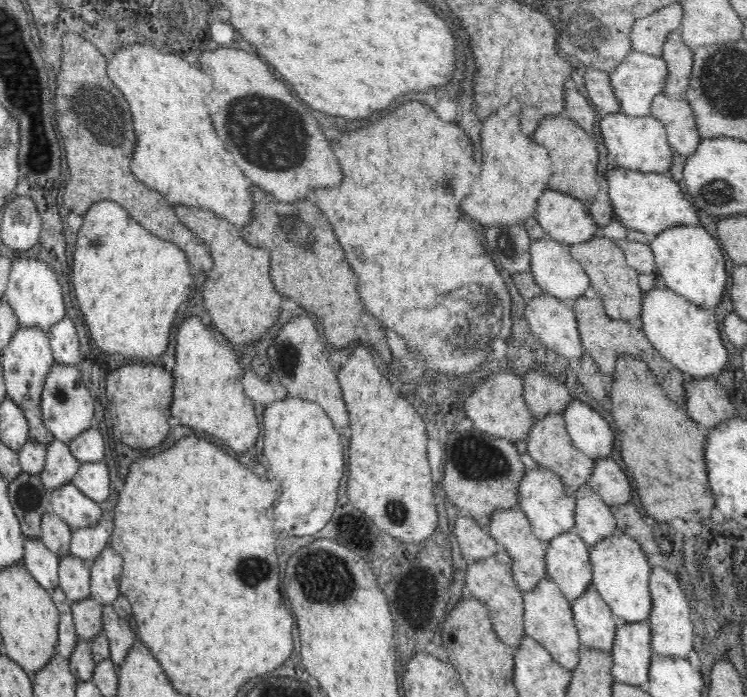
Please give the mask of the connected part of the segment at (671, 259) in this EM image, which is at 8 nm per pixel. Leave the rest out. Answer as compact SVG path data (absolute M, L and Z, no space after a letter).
M672 226L651 238L650 247L666 287L710 312L723 300L728 272L719 242L702 226Z

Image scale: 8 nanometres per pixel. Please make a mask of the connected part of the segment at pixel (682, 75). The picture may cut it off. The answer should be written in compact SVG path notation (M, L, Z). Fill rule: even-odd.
M680 28L668 34L664 42L662 58L667 63L668 70L662 94L682 97L688 90L689 78L693 70L693 49L684 43Z

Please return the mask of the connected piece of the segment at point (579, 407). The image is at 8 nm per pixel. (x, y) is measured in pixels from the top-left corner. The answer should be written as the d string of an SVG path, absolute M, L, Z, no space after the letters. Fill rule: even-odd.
M573 399L572 403L564 409L562 415L566 425L566 430L573 444L576 445L584 454L591 459L598 460L598 458L611 458L616 446L616 438L612 436L612 427L608 425L608 420L602 417L590 405L586 406L578 399Z

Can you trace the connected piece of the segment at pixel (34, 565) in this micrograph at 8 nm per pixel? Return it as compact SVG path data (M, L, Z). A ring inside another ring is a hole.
M24 537L24 558L22 563L40 586L52 592L59 586L59 557L51 552L42 539Z

